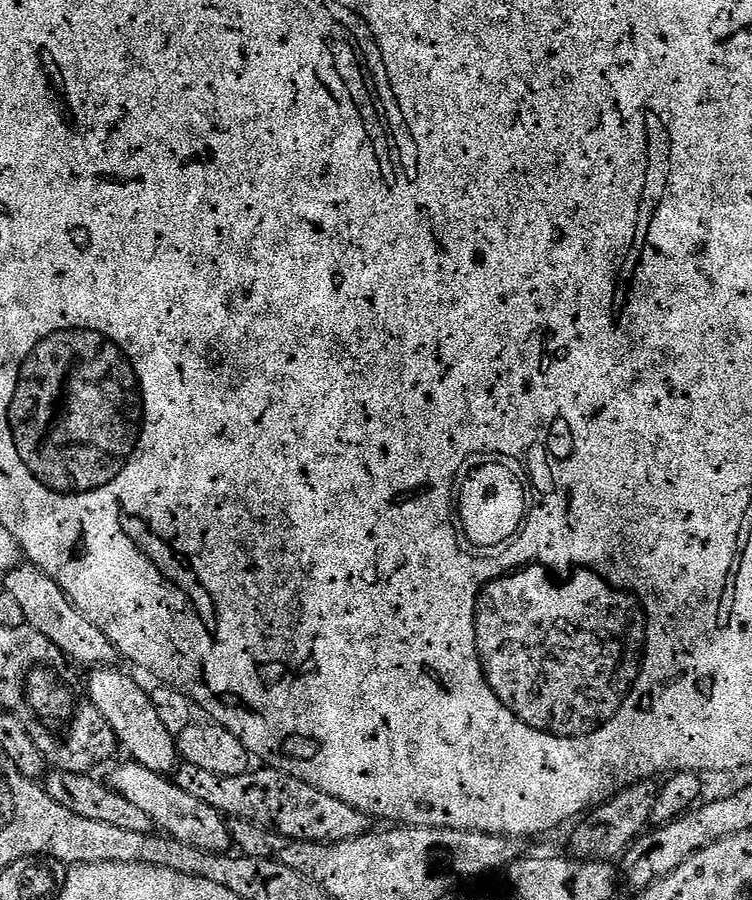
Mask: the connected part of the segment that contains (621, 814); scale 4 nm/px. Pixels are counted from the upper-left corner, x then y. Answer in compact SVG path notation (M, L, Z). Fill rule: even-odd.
M649 778L629 784L617 792L603 805L602 811L608 818L618 818L618 822L608 822L605 826L594 824L578 829L570 838L569 855L573 859L592 862L612 862L619 859L647 829L653 808L659 800L660 786L657 784L659 783L655 779Z

